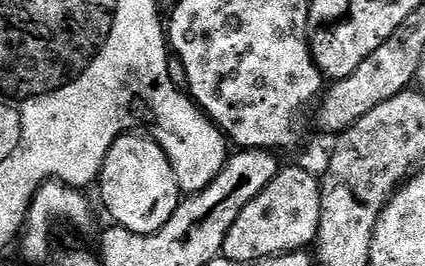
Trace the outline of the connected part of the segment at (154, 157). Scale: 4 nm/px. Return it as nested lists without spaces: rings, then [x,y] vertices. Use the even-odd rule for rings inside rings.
[[[122,134],[113,143],[101,167],[100,184],[101,200],[113,219],[110,221],[118,228],[144,236],[150,236],[152,232],[167,226],[171,214],[175,214],[183,199],[167,154],[163,154],[160,146],[145,134]]]

